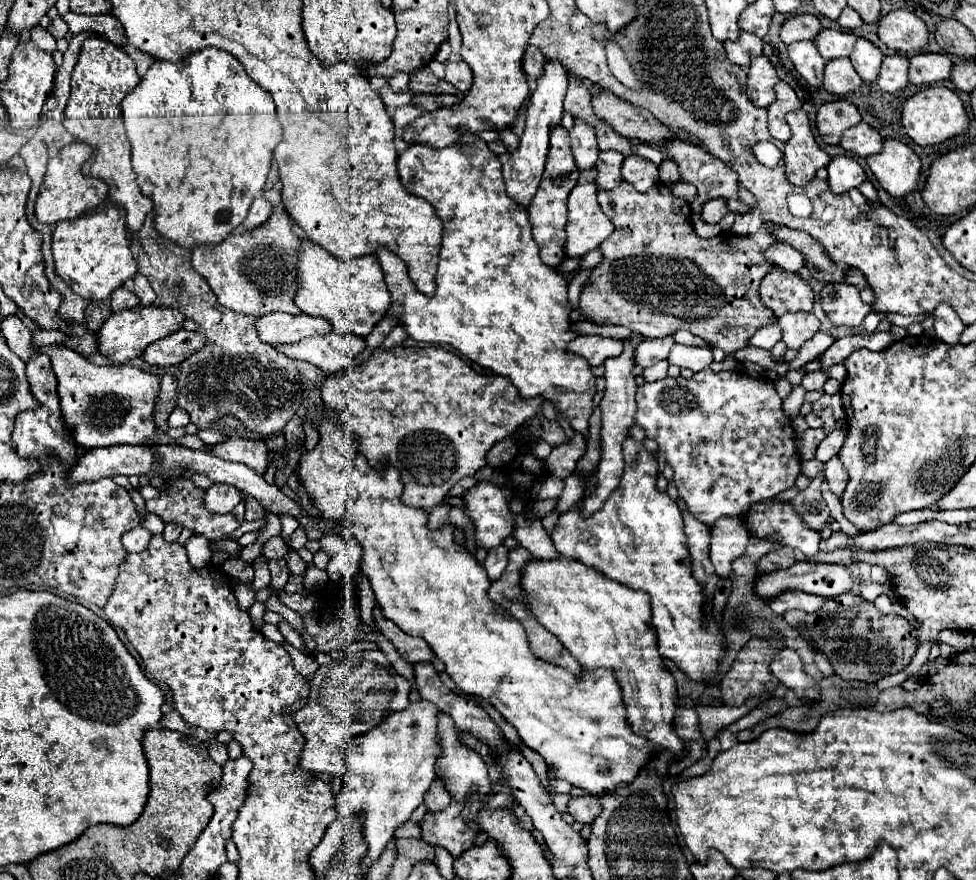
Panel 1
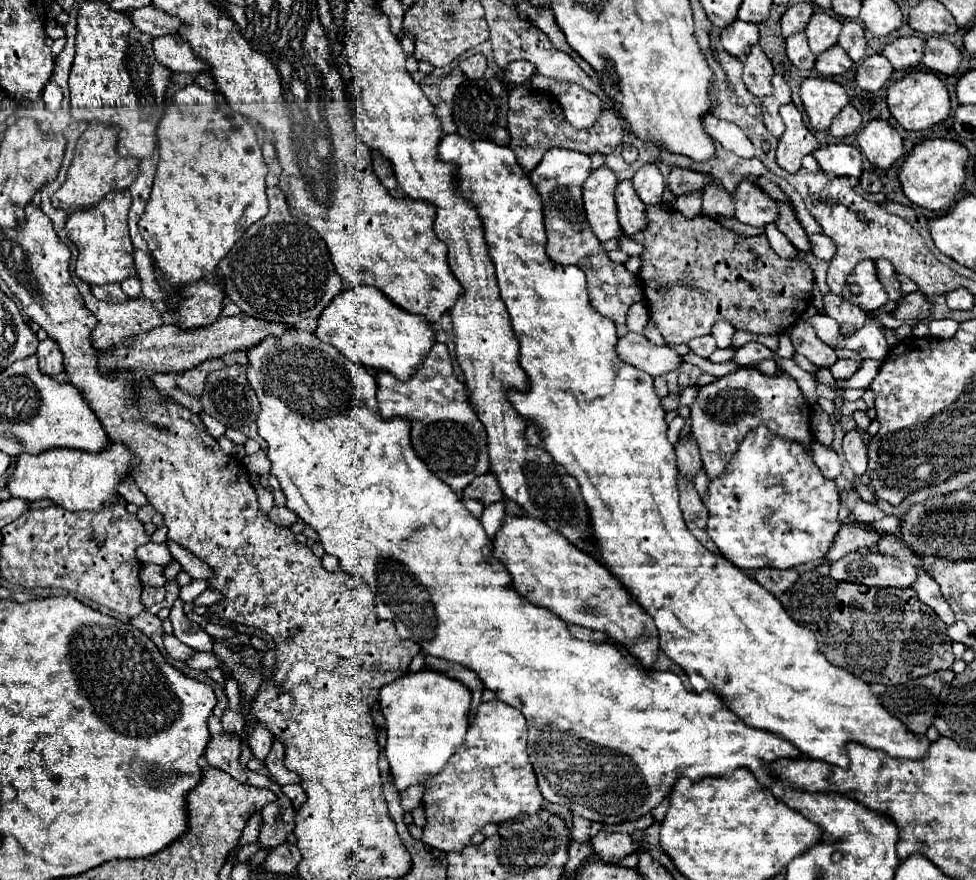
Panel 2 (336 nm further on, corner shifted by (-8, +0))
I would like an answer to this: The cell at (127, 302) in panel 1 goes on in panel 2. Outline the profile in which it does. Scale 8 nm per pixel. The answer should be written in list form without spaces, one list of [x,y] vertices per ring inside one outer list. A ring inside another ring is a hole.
[[[126,278],[122,282],[122,290],[128,298],[138,298],[140,296],[140,280],[138,278]]]

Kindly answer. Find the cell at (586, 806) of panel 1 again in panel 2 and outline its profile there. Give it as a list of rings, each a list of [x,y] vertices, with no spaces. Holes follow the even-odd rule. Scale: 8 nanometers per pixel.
[[[600,830],[592,838],[592,846],[594,846],[594,852],[598,854],[598,858],[608,862],[608,864],[616,862],[616,860],[620,860],[626,854],[632,854],[636,850],[636,844],[634,844],[630,834],[608,832],[608,830]]]

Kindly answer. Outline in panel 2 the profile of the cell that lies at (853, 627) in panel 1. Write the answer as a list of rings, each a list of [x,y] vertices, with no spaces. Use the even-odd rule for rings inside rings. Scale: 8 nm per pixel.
[[[816,570],[800,574],[796,584],[780,596],[780,602],[792,618],[814,630],[820,650],[826,658],[864,682],[878,682],[884,686],[904,684],[910,678],[920,678],[936,670],[952,668],[952,640],[946,634],[946,624],[934,614],[932,608],[924,606],[912,588],[868,588],[852,582],[836,582],[830,576],[820,576]]]

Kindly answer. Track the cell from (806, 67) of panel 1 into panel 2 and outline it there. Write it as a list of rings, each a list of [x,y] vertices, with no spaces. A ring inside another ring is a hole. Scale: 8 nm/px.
[[[798,32],[798,34],[794,34],[792,38],[786,38],[786,54],[788,54],[790,62],[792,62],[796,68],[800,68],[800,70],[804,70],[804,72],[812,72],[812,70],[814,70],[816,56],[812,54],[804,32]]]

